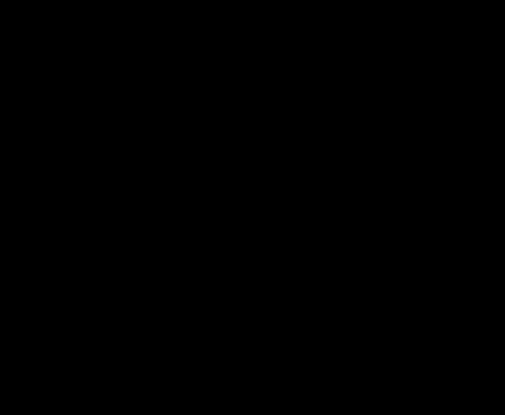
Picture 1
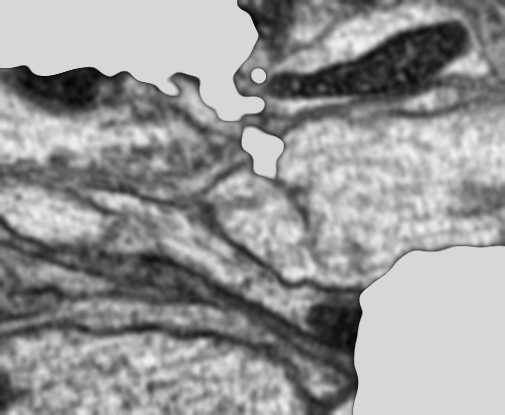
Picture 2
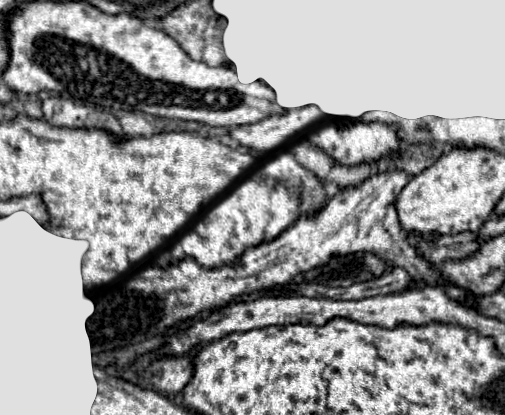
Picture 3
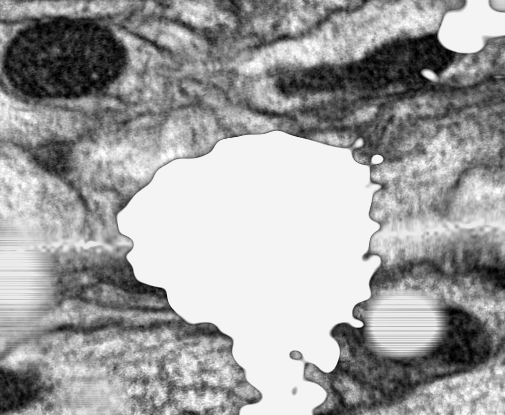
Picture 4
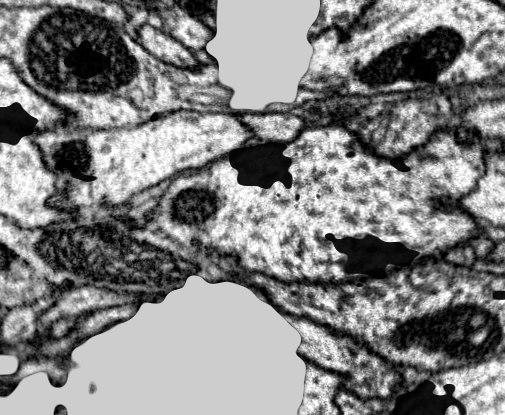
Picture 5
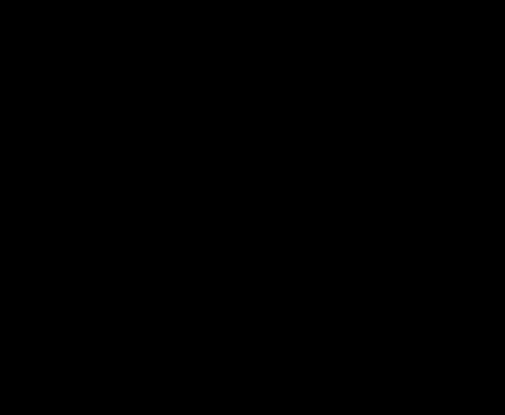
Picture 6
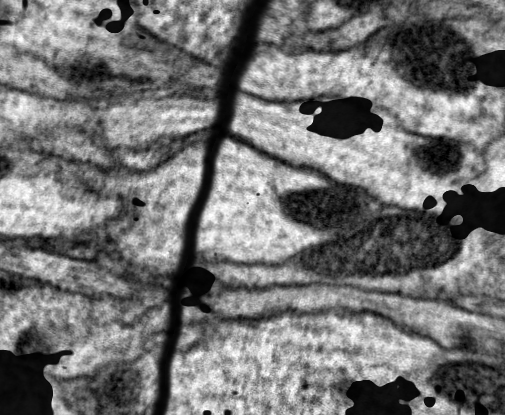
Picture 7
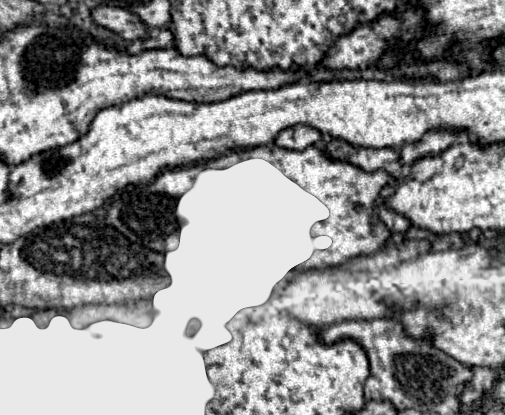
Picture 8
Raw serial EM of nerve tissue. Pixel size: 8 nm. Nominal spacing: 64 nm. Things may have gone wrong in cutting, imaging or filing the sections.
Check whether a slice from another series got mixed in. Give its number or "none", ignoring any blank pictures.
none

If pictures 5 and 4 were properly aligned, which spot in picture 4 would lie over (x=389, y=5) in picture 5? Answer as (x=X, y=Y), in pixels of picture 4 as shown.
(x=382, y=6)

